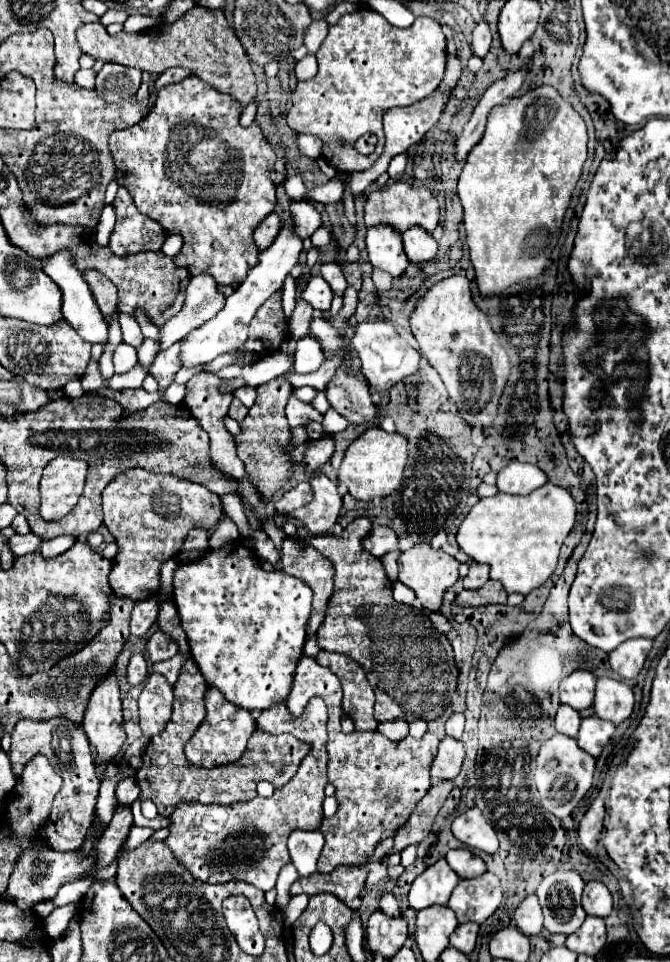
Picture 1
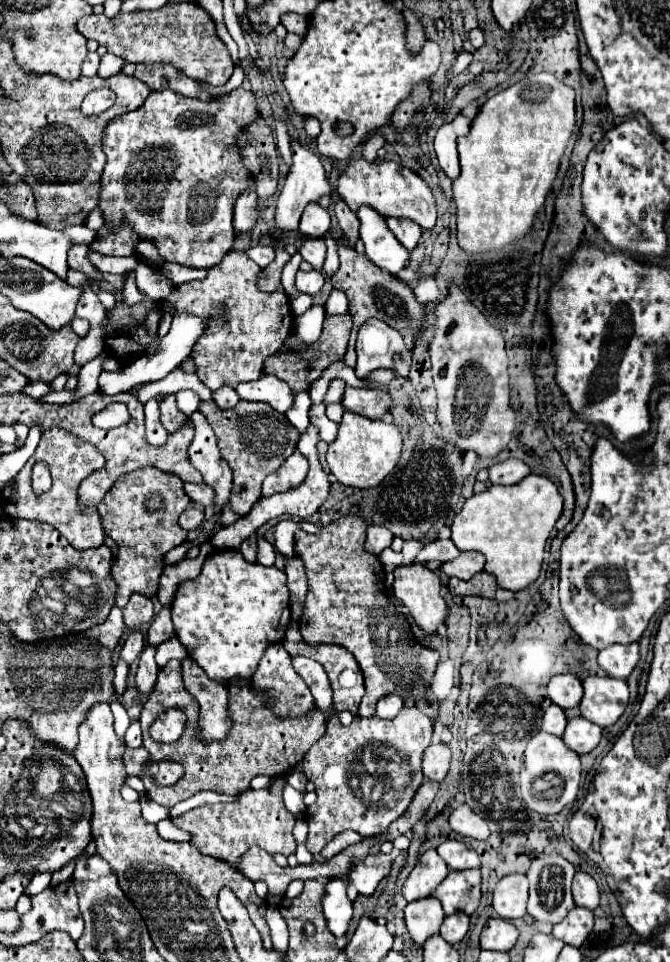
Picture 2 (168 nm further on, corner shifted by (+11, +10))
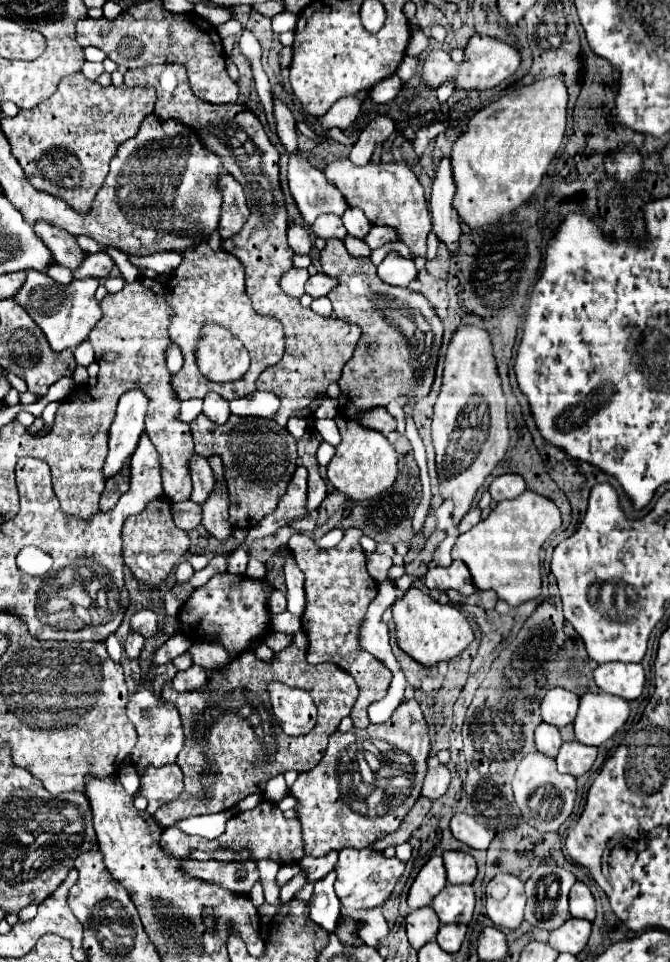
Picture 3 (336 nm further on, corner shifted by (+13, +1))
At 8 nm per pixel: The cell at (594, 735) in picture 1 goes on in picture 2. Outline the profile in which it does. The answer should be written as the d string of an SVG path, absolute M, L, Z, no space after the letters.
M572 718L562 736L564 744L580 756L592 752L598 746L600 738L602 738L602 728L588 722L586 718Z

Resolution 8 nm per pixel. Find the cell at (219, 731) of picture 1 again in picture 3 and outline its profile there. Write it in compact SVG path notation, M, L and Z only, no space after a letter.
M196 663L188 667L186 671L178 671L172 679L172 687L176 691L198 691L208 683L208 671L204 667L198 667Z

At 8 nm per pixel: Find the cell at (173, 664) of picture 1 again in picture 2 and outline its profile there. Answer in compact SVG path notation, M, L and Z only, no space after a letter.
M176 636L170 638L168 642L162 642L156 650L158 650L158 652L156 652L156 662L158 662L160 668L164 668L164 666L168 664L168 660L172 660L172 658L184 660L184 658L188 656L186 648L180 644L180 640L178 640Z

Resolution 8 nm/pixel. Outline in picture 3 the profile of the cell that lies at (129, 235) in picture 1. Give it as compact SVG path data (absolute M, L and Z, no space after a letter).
M90 253L90 255L86 255L86 259L78 267L78 271L74 271L74 277L76 279L84 279L84 277L104 279L110 275L112 267L114 267L114 261L108 253Z

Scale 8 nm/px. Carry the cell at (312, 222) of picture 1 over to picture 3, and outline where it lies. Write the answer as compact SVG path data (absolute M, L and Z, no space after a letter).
M322 215L322 217L318 217L310 229L312 229L312 233L316 237L322 237L322 239L330 239L330 237L344 239L344 235L346 235L342 219L336 217L336 215Z

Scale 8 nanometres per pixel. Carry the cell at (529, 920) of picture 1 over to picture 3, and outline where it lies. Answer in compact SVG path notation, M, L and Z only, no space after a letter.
M510 873L496 875L486 885L486 915L502 929L516 929L524 919L524 883Z

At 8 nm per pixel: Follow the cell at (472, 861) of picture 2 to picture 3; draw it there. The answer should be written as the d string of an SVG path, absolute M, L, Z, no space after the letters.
M446 851L444 853L444 865L446 865L448 881L452 885L474 883L474 879L476 879L476 861L470 853Z

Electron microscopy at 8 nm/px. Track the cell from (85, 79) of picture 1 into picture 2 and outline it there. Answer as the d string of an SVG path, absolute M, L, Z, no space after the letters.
M90 52L84 66L82 66L82 74L84 76L96 76L98 72L98 64L100 64L100 56L96 52Z

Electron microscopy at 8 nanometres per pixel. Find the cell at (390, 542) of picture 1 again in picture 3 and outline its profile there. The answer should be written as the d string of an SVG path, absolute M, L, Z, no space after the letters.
M372 553L368 555L368 573L372 575L374 581L384 581L388 579L388 569L392 567L392 559L380 553Z

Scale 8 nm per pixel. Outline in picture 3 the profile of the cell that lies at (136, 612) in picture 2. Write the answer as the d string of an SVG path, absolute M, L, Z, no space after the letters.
M140 609L132 615L130 619L130 629L138 631L140 635L144 635L146 639L158 633L158 617L154 611L150 609Z

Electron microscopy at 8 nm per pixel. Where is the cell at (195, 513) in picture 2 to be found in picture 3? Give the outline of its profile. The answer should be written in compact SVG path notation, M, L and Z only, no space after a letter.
M194 501L172 503L172 515L174 515L174 523L178 529L194 531L202 521L202 507Z

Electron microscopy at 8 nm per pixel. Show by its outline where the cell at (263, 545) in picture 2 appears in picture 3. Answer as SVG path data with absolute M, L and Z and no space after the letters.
M250 559L248 561L248 569L246 569L246 575L252 577L252 579L264 579L266 577L266 565L258 559Z

